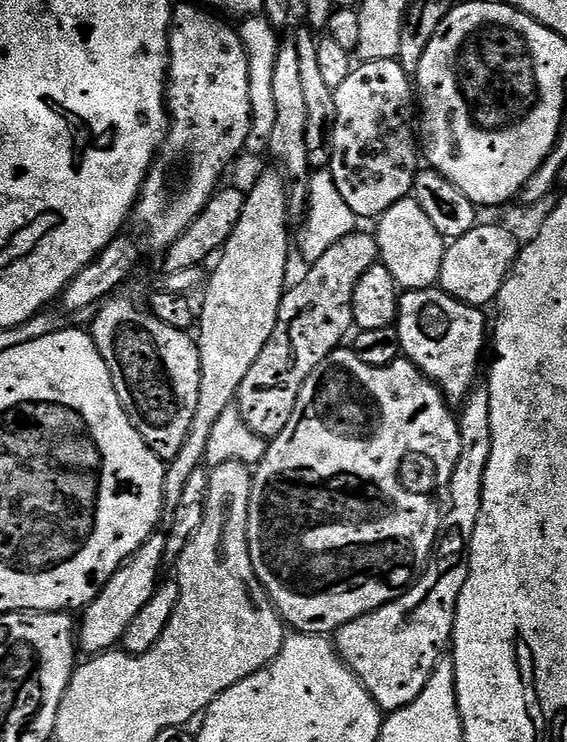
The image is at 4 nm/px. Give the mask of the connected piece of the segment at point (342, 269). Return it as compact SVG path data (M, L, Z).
M357 230L350 233L342 242L336 242L322 254L322 258L315 260L307 279L294 289L285 291L280 309L278 310L278 322L274 326L274 334L270 334L270 342L262 346L262 354L258 354L258 362L250 366L246 378L242 378L242 386L236 395L235 407L239 408L240 416L246 422L254 434L265 438L271 438L280 433L290 422L290 414L294 414L294 406L302 386L308 375L319 366L323 360L335 352L345 343L344 335L353 331L352 303L354 302L354 286L358 286L358 278L370 270L380 259L380 247L376 245L375 235L371 231Z

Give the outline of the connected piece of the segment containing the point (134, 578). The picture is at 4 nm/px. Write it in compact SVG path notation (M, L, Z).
M163 531L153 532L150 539L130 559L124 561L119 570L106 582L102 591L83 609L81 620L78 620L78 648L84 654L99 654L113 651L123 641L130 622L142 611L142 606L154 598L156 589L162 583L160 571L166 563L166 535Z

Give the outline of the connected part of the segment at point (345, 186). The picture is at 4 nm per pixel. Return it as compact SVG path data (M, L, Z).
M399 59L366 60L357 63L350 78L346 78L346 82L342 82L342 86L334 91L336 128L348 128L348 149L345 152L337 151L334 156L336 185L348 199L350 210L354 210L356 217L379 218L386 210L390 210L390 206L394 206L394 202L412 196L412 184L422 164L422 156L418 151L418 100L414 95L413 77L400 65Z

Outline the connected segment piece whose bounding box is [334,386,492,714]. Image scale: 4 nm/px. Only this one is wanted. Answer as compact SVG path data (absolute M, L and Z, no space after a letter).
M473 387L461 408L464 409L458 412L456 421L460 431L460 453L448 487L452 505L447 505L434 555L417 576L416 583L397 600L362 618L354 618L354 622L346 622L346 626L334 634L340 659L360 679L384 714L410 706L414 698L426 690L430 674L452 643L458 598L468 577L468 541L482 510L484 475L490 462L492 431L487 387Z

